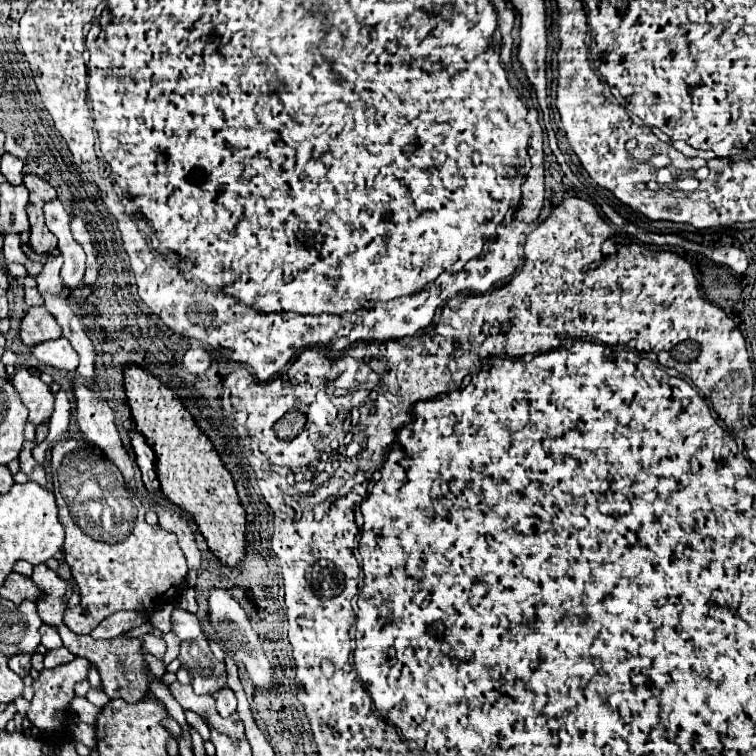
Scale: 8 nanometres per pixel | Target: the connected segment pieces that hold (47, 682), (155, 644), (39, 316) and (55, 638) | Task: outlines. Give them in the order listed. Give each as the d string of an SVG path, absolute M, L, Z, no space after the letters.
M75 657L69 663L63 663L59 667L53 669L43 669L39 679L33 683L35 689L35 697L31 701L31 707L27 711L27 719L39 729L39 735L45 743L55 743L57 737L67 737L69 735L69 727L71 727L71 701L75 697L75 685L83 679L87 679L89 669L93 665L85 659L85 657Z
M141 635L141 639L143 639L143 647L149 651L149 653L153 653L155 657L163 657L163 653L165 653L165 643L163 643L163 639L159 639L159 637L155 637L155 635Z
M31 307L21 321L21 339L27 347L33 347L47 339L61 337L61 327L45 307Z
M41 625L41 643L47 647L47 649L57 649L57 647L61 647L63 643L61 643L61 639L59 639L59 635L49 627L49 625Z

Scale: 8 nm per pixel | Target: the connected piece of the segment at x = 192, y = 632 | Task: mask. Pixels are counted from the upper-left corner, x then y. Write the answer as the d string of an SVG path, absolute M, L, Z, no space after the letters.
M175 609L171 615L171 631L181 639L181 641L189 641L201 635L201 623L197 619L197 615L183 611L183 609Z

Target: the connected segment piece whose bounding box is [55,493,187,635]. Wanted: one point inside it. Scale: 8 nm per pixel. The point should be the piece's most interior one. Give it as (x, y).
(122, 563)

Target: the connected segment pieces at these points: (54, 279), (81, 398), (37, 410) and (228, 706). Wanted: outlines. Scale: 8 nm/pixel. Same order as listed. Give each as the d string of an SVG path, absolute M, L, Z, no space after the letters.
M61 255L47 259L47 263L43 265L43 271L35 277L37 279L37 287L39 287L41 293L59 295L63 291L63 283L61 283L61 277L59 277L61 265L63 265L63 257Z
M77 381L75 385L75 399L77 399L77 423L79 429L85 433L85 439L93 445L97 445L105 457L109 457L111 463L117 465L117 469L123 473L127 485L133 481L133 459L129 457L117 427L115 427L115 415L111 407L97 395L91 387Z
M19 369L11 377L11 383L17 389L25 407L29 409L29 423L39 427L41 423L49 421L55 405L55 395L51 393L49 385L45 385L37 375L29 373L27 369Z
M229 687L221 689L221 693L217 693L215 699L217 699L217 711L221 713L221 717L229 717L231 713L235 713L235 705L237 705L237 701L235 701L233 691L231 691Z

